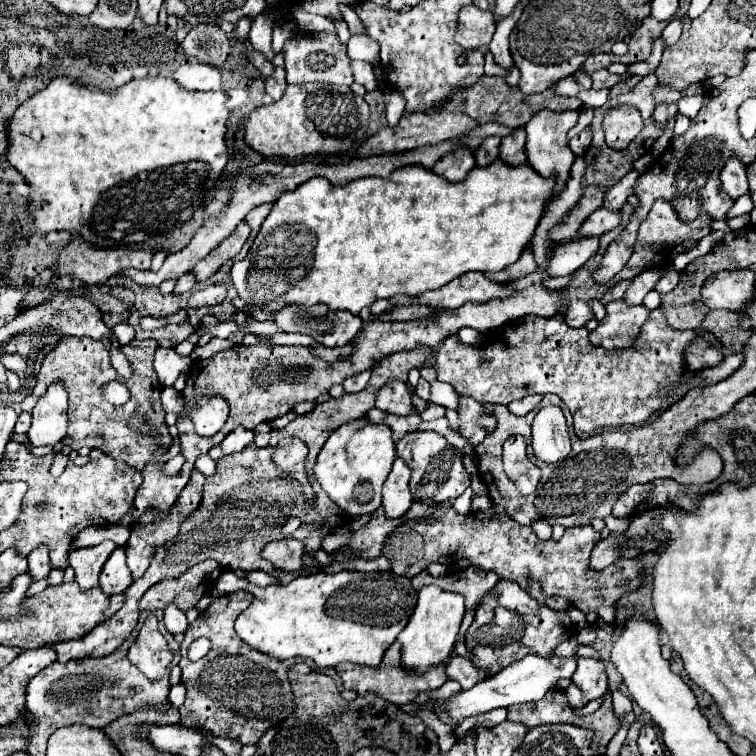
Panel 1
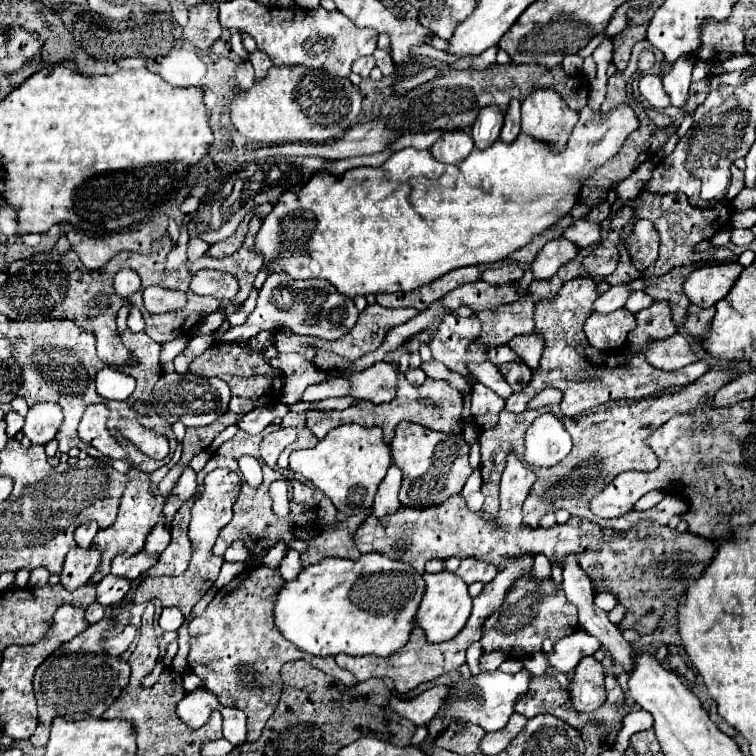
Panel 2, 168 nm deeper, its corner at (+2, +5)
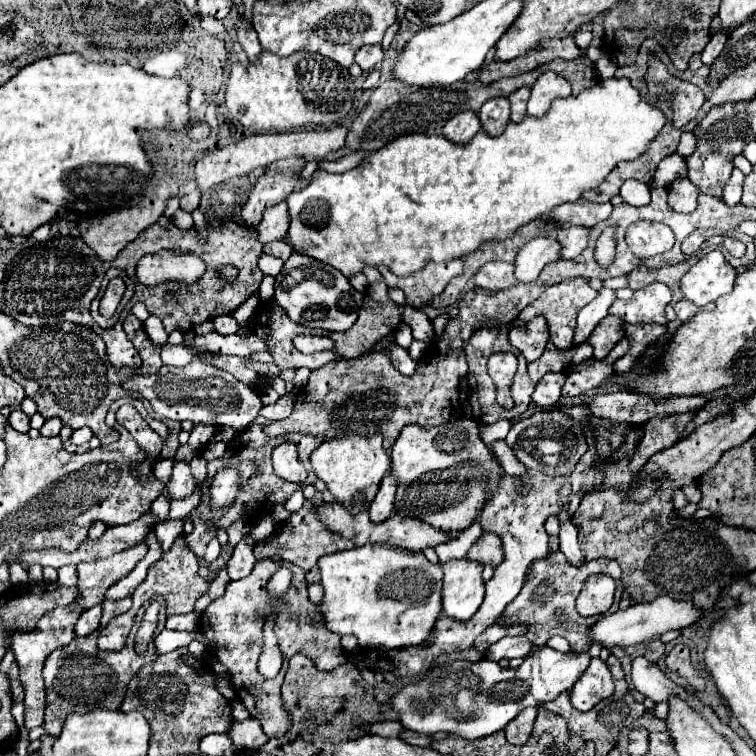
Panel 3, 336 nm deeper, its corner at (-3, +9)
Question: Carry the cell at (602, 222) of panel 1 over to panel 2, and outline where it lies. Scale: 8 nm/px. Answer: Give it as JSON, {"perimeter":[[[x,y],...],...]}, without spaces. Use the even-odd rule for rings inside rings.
{"perimeter":[[[585,218],[573,222],[573,224],[563,232],[563,238],[567,238],[569,242],[573,242],[577,248],[587,248],[587,246],[599,242],[599,236],[601,236],[599,224],[587,222]]]}

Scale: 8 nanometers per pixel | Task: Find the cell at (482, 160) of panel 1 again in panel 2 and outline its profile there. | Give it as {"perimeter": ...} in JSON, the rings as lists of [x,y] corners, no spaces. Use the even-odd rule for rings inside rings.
{"perimeter":[[[485,106],[483,110],[479,110],[479,116],[471,126],[473,140],[479,150],[489,148],[499,138],[503,120],[505,120],[505,114],[499,112],[499,106]]]}

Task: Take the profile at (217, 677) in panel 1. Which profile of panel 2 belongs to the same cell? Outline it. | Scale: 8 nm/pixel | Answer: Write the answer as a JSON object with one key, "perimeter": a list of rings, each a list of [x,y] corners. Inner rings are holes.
{"perimeter":[[[247,568],[225,588],[221,588],[211,604],[189,624],[191,652],[187,660],[191,672],[205,680],[205,690],[211,690],[223,706],[239,708],[245,712],[249,742],[259,740],[265,722],[277,706],[281,694],[279,670],[285,662],[301,658],[345,684],[355,684],[355,678],[351,678],[347,670],[339,668],[333,656],[311,656],[285,640],[275,628],[273,606],[283,584],[285,580],[275,568]]]}

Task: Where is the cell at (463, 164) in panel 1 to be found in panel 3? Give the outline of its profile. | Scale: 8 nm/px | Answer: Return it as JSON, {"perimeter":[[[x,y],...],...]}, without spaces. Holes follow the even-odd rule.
{"perimeter":[[[466,110],[464,114],[456,114],[454,118],[450,118],[444,128],[442,134],[444,138],[448,138],[454,144],[466,144],[470,142],[478,132],[480,132],[480,120],[476,114],[472,114],[470,110]]]}

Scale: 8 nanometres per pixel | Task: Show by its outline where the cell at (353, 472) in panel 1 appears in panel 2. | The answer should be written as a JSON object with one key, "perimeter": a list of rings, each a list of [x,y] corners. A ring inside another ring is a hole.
{"perimeter":[[[357,424],[333,428],[317,446],[309,450],[295,450],[289,458],[289,468],[311,480],[327,498],[331,498],[335,508],[345,512],[347,516],[371,508],[377,488],[385,478],[389,466],[391,454],[389,446],[383,444],[381,430],[377,426],[363,428]]]}

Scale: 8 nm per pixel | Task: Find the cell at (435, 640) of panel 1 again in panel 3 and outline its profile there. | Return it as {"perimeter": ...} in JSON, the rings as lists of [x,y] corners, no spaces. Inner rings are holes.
{"perimeter":[[[462,558],[446,562],[442,572],[442,614],[460,622],[470,620],[484,598],[482,566]]]}

